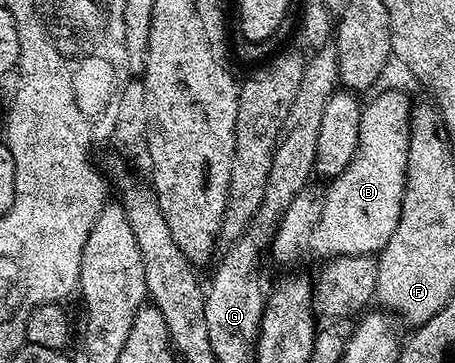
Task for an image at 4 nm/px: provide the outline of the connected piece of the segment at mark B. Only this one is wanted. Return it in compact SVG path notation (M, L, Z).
M388 89L380 93L372 102L365 104L360 111L360 130L358 131L358 147L351 163L336 177L327 182L328 190L320 194L313 187L305 187L296 196L294 203L284 212L276 234L272 236L270 257L288 265L296 261L300 253L313 253L323 259L349 257L366 253L379 254L386 247L390 235L394 235L394 227L398 227L398 219L402 211L405 185L407 183L407 153L410 147L411 131L409 117L412 116L414 105L400 89Z

